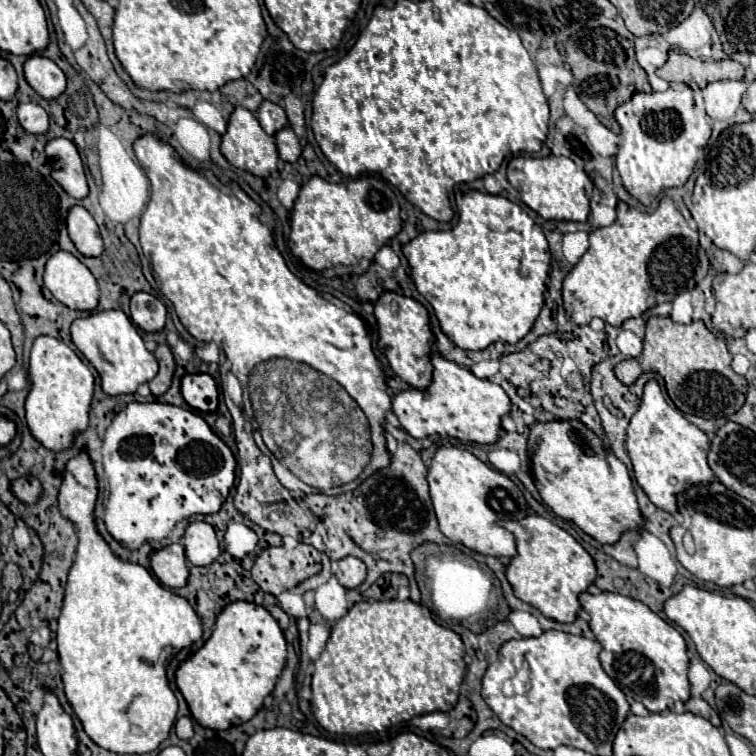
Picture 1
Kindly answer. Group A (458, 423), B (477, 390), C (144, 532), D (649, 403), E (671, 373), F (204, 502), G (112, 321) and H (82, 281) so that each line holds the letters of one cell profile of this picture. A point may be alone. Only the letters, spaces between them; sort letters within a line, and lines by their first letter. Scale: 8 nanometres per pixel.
A B
C F
D
E
G
H

